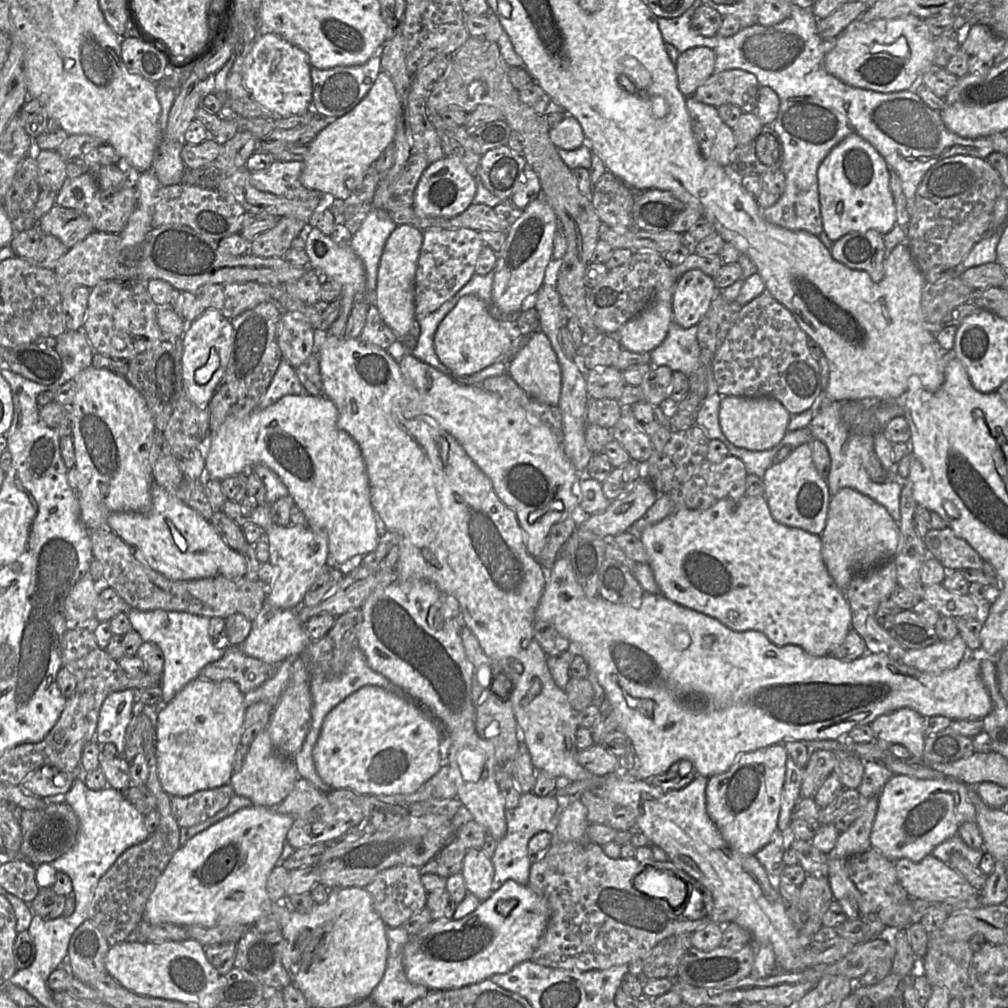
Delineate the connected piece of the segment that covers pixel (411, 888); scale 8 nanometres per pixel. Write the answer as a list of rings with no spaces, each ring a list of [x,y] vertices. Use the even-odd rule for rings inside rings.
[[[398,865],[381,871],[365,889],[371,894],[374,907],[387,927],[402,927],[426,907],[428,892],[421,882],[419,867]]]

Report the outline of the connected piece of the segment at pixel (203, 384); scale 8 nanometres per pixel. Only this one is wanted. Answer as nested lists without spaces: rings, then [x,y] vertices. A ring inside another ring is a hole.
[[[208,309],[191,321],[182,336],[182,379],[190,399],[201,409],[209,403],[228,366],[232,353],[233,326],[231,320],[216,309]]]

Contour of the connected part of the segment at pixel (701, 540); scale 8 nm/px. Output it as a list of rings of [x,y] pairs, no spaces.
[[[744,495],[738,499],[723,498],[706,510],[675,511],[662,521],[646,527],[639,538],[645,547],[648,564],[653,571],[660,594],[679,605],[712,616],[734,631],[761,631],[775,645],[797,645],[810,655],[827,656],[843,643],[851,630],[851,608],[845,592],[836,586],[823,561],[820,535],[777,522],[764,495]]]

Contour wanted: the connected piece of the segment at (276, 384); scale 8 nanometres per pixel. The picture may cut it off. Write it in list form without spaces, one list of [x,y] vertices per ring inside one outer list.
[[[283,357],[259,408],[264,409],[286,395],[309,395],[302,386],[296,370]]]

